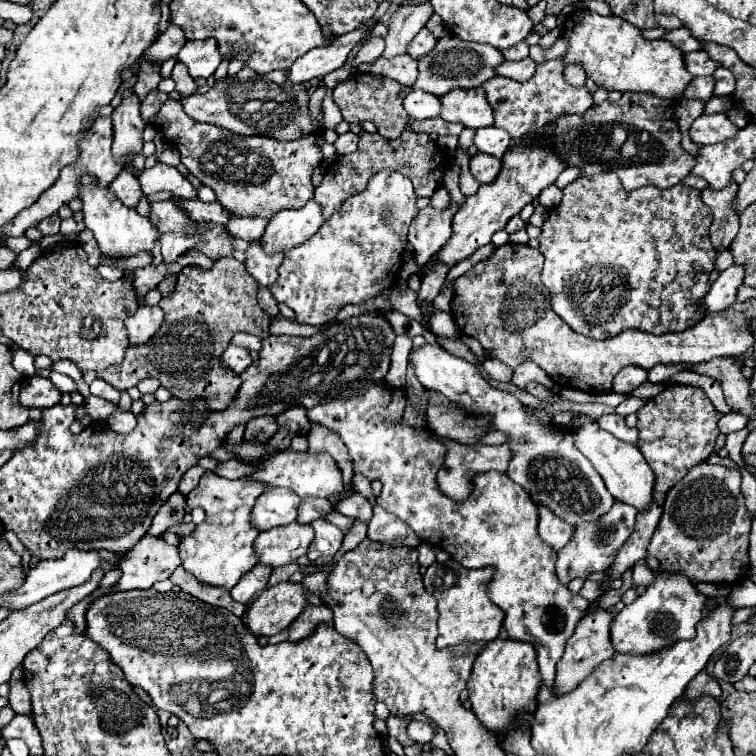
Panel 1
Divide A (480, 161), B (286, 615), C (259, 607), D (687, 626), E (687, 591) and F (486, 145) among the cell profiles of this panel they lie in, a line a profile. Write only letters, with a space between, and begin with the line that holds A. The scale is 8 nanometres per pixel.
A
B C
D E
F

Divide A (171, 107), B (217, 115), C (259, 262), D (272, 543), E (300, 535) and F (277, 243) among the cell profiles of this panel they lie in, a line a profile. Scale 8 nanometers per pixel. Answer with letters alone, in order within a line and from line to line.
A
B
C
D E
F

